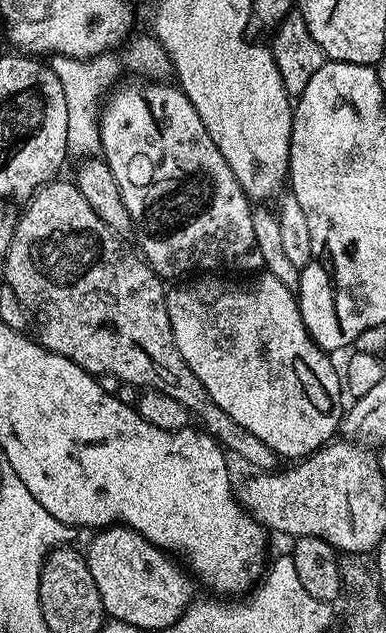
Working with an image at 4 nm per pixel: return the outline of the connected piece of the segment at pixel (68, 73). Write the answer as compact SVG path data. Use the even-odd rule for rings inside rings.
M53 55L49 58L48 64L52 72L55 73L55 76L58 77L58 81L61 82L62 91L65 94L66 98L66 111L67 111L67 147L69 149L69 154L71 156L75 155L88 155L84 157L96 157L101 154L100 150L100 116L102 114L102 102L100 103L100 98L104 95L104 83L100 80L100 75L96 71L112 71L116 67L116 61L112 55L95 55L93 59L76 59L68 58L65 55Z

